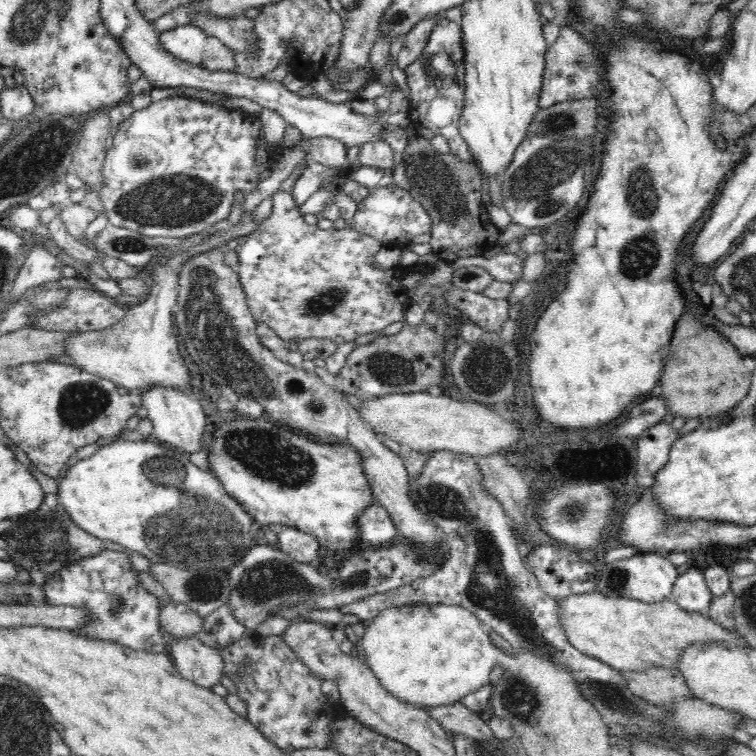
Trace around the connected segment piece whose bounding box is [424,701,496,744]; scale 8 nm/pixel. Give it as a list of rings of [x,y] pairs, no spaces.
[[[460,701],[444,706],[434,706],[434,708],[424,708],[424,710],[428,711],[430,716],[451,734],[463,734],[480,744],[496,739],[494,731],[479,717],[479,713],[470,711]]]

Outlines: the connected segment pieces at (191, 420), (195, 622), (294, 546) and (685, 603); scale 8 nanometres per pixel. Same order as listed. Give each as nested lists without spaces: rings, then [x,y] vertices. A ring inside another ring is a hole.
[[[150,386],[140,392],[141,404],[147,409],[147,418],[154,424],[152,436],[160,440],[164,446],[172,446],[184,452],[198,454],[204,450],[202,436],[206,430],[206,417],[202,409],[202,401],[195,398],[190,391],[182,392],[165,386]]]
[[[160,601],[160,622],[165,634],[173,638],[190,638],[202,630],[202,620],[197,612],[194,612],[183,602],[167,604]]]
[[[284,527],[277,536],[279,549],[297,562],[313,565],[322,560],[318,555],[319,542],[313,534],[294,527]]]
[[[691,567],[678,576],[674,588],[669,596],[686,612],[700,612],[707,615],[712,602],[713,594],[708,588],[702,570]]]

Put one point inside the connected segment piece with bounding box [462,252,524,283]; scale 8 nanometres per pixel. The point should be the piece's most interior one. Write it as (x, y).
(506, 266)

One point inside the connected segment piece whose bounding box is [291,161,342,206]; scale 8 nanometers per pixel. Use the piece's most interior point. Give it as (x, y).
(310, 181)

